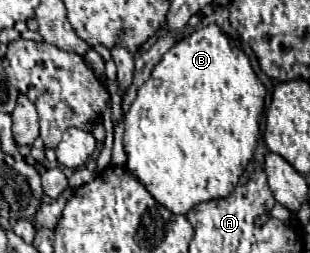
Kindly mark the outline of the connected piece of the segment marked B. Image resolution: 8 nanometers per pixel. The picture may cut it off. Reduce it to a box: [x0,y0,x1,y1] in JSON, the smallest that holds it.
[123,24,265,214]

